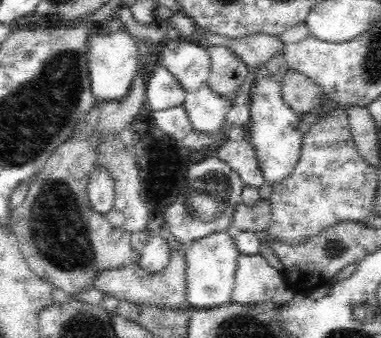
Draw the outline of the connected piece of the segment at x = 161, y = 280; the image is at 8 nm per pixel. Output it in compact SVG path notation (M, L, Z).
M172 240L172 258L170 264L160 270L160 272L148 272L136 264L126 266L126 268L118 268L118 270L106 270L100 272L94 280L96 288L102 290L106 296L116 298L120 304L122 302L130 302L130 304L138 304L138 306L154 306L160 310L190 310L188 298L186 298L186 272L188 272L188 264L186 264L186 248Z

